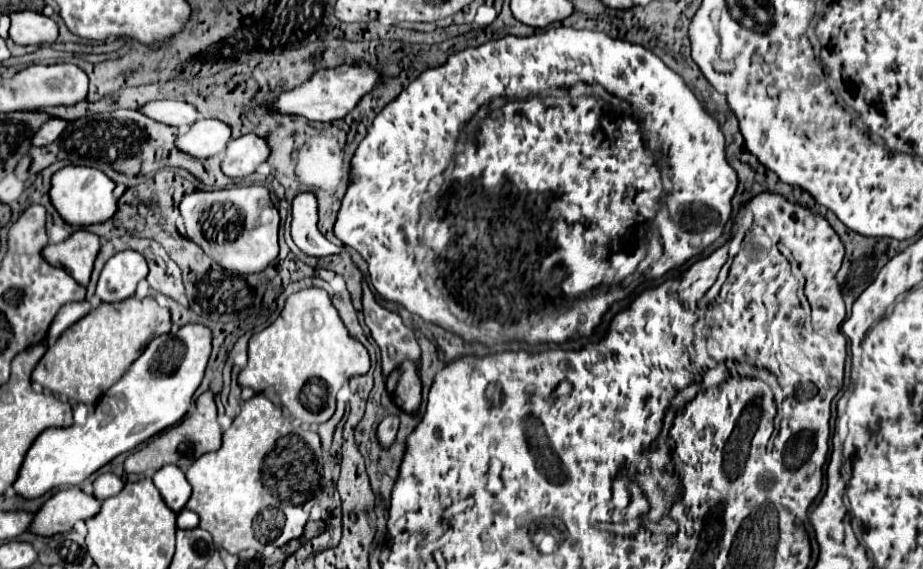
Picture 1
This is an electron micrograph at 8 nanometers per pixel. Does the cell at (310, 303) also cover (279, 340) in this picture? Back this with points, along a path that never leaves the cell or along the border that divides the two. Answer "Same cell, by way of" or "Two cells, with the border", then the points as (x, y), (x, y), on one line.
Same cell, by way of (291, 320)

